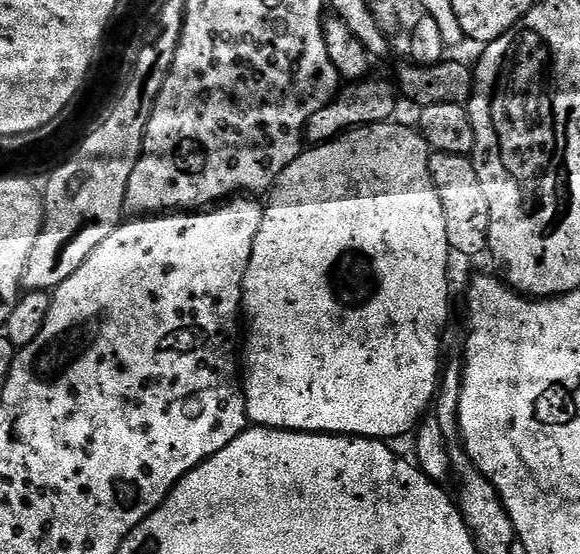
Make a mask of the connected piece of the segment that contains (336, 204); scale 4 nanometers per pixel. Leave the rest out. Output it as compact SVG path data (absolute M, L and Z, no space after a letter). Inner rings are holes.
M388 122L386 124L370 124L368 128L353 128L337 136L325 144L317 144L308 147L291 165L279 176L278 182L269 193L266 201L261 230L253 242L253 254L249 258L249 266L245 270L243 279L243 307L242 311L251 319L251 325L246 325L245 340L247 336L247 348L245 344L245 375L242 377L243 393L247 399L247 418L252 425L260 428L282 428L289 432L314 432L316 434L338 434L340 436L353 436L356 438L370 438L391 442L394 436L403 436L409 433L419 424L425 412L432 407L437 396L437 389L441 383L441 360L439 364L439 347L443 344L443 327L447 324L447 303L451 300L451 284L447 281L447 267L451 264L453 253L449 242L449 230L445 220L445 210L441 206L441 198L437 194L437 186L431 177L432 149L427 147L427 140L414 127L406 128L403 124ZM339 264L351 264L339 272Z

